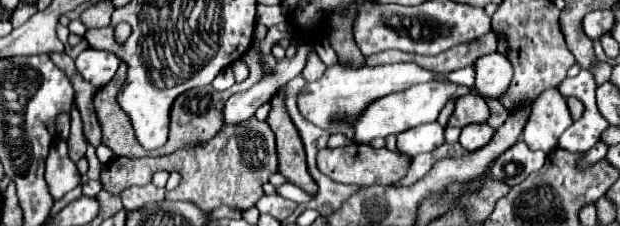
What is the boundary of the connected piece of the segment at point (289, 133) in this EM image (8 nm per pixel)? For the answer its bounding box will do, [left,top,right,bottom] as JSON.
[267,87,317,193]

